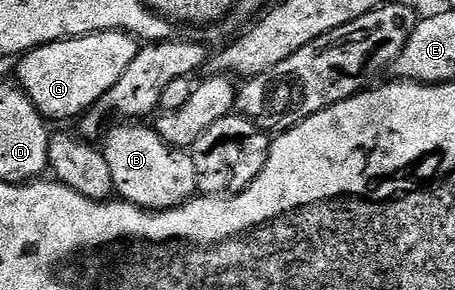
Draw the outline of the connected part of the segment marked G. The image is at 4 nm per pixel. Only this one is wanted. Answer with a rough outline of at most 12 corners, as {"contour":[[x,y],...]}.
{"contour":[[137,37],[40,44],[17,81],[49,121],[87,113],[114,86]]}

